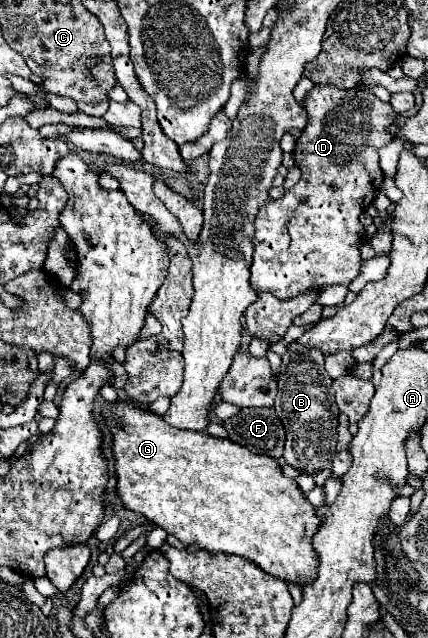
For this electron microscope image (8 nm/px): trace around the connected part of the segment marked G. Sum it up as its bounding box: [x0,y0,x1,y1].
[104,402,322,584]

